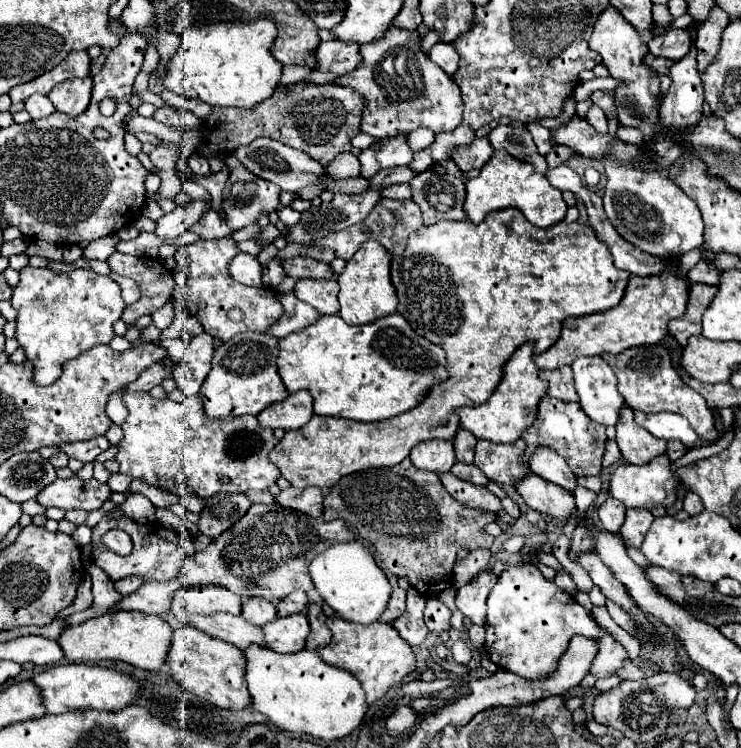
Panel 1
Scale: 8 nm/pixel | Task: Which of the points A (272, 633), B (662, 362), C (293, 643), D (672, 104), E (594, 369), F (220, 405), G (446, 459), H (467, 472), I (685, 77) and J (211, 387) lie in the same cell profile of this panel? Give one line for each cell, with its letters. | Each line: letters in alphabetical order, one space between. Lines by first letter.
A C
B
D I
E
F J
G
H

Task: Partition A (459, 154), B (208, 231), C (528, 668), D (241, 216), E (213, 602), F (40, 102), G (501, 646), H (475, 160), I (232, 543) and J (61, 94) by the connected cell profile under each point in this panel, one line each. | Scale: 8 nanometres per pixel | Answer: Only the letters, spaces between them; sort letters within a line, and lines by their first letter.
A H
B
C G
D
E
F
I
J

